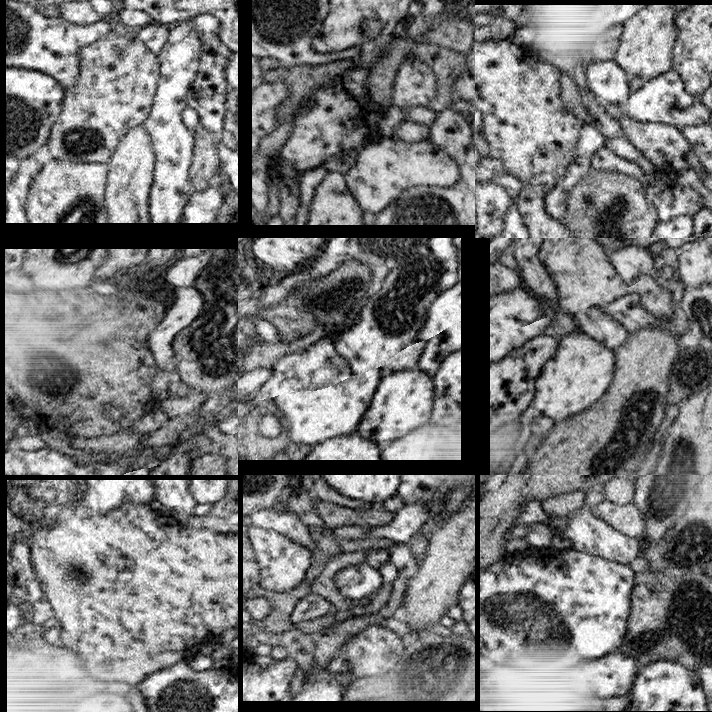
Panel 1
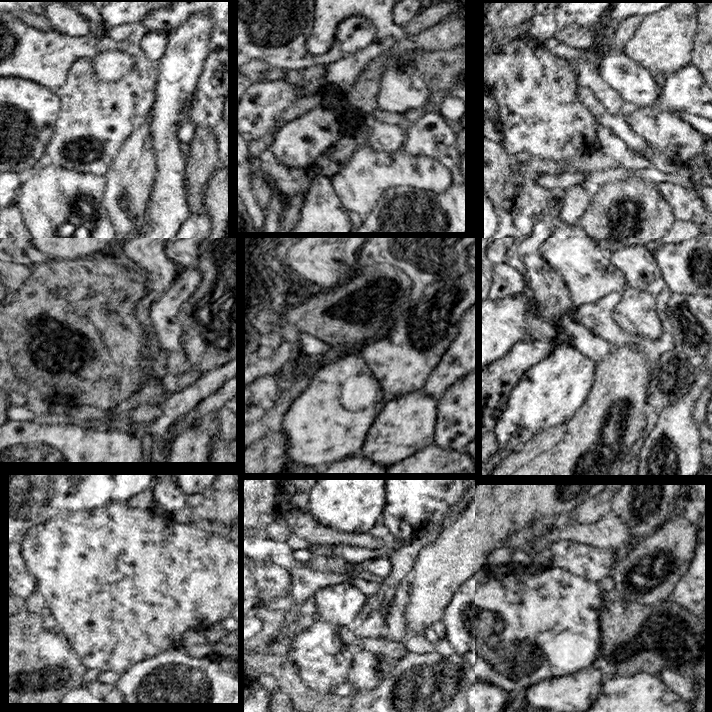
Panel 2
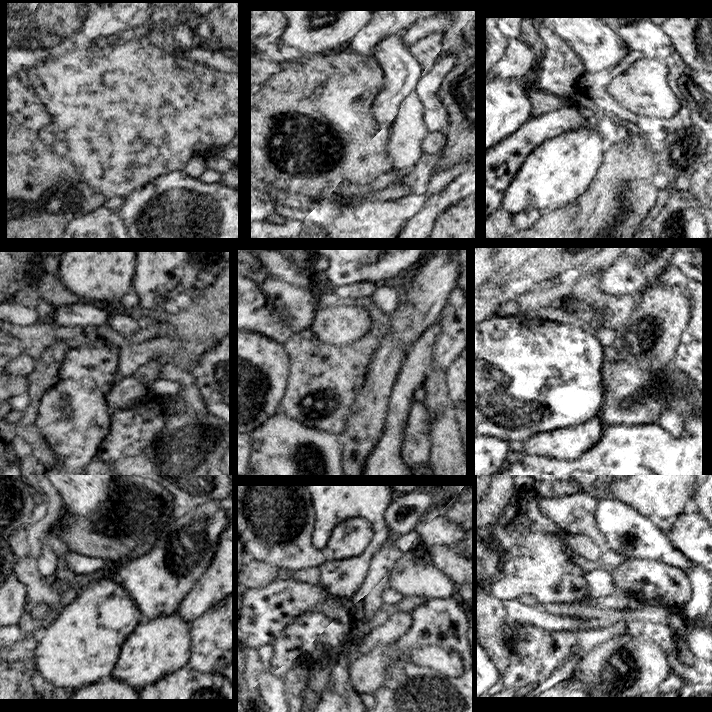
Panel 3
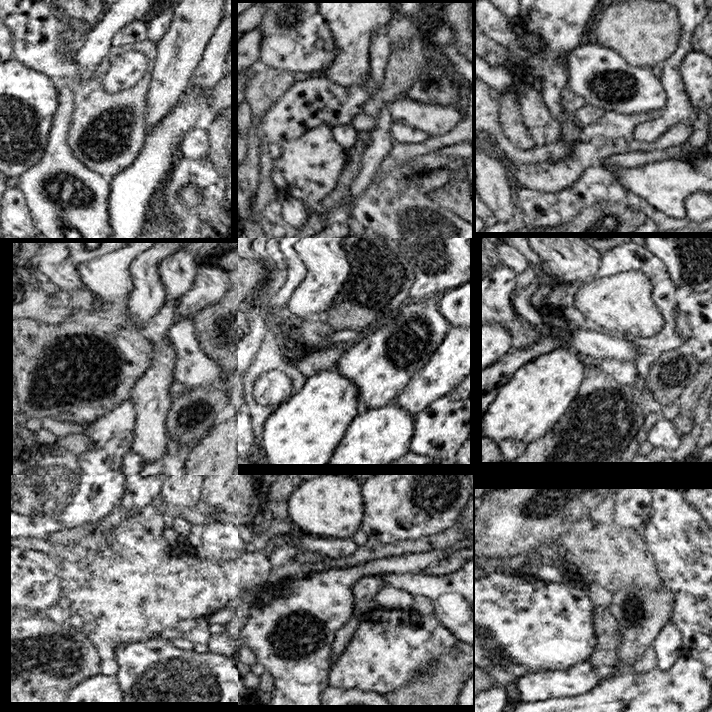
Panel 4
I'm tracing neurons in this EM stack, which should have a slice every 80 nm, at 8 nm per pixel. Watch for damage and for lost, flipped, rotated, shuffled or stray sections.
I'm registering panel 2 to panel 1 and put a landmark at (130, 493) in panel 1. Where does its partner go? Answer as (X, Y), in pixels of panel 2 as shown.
(120, 483)

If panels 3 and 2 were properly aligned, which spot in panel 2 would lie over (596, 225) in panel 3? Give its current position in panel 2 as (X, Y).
(584, 454)

